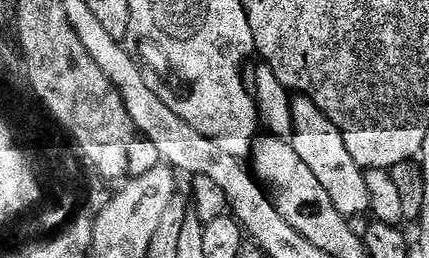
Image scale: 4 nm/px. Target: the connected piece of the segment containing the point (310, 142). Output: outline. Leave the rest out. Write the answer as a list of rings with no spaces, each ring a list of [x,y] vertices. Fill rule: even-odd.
[[[300,95],[292,103],[292,136],[290,138],[294,151],[298,151],[302,163],[310,167],[312,174],[322,183],[326,195],[330,195],[330,203],[347,219],[369,212],[365,170],[350,159],[350,151],[346,151],[346,143],[334,127],[334,123],[317,105],[306,96]]]

